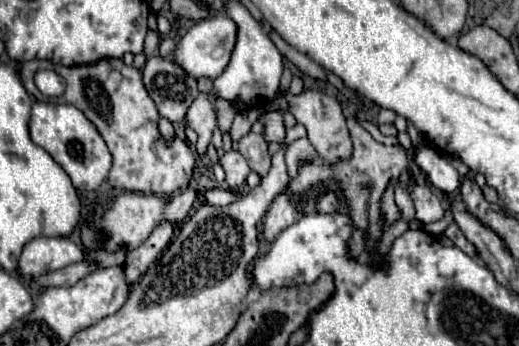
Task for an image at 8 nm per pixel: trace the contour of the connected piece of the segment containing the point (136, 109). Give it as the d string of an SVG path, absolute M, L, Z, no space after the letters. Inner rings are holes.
M101 59L93 65L81 67L55 67L51 61L27 61L21 65L21 79L25 89L45 103L65 103L75 105L85 113L85 117L97 127L99 135L107 143L113 165L109 171L109 185L121 191L139 191L139 193L165 193L187 187L193 179L195 169L195 151L187 145L185 139L173 137L165 141L157 129L157 109L153 99L143 87L141 71L123 65L121 59ZM41 69L51 69L67 81L67 89L61 97L45 97L35 85L35 73Z

